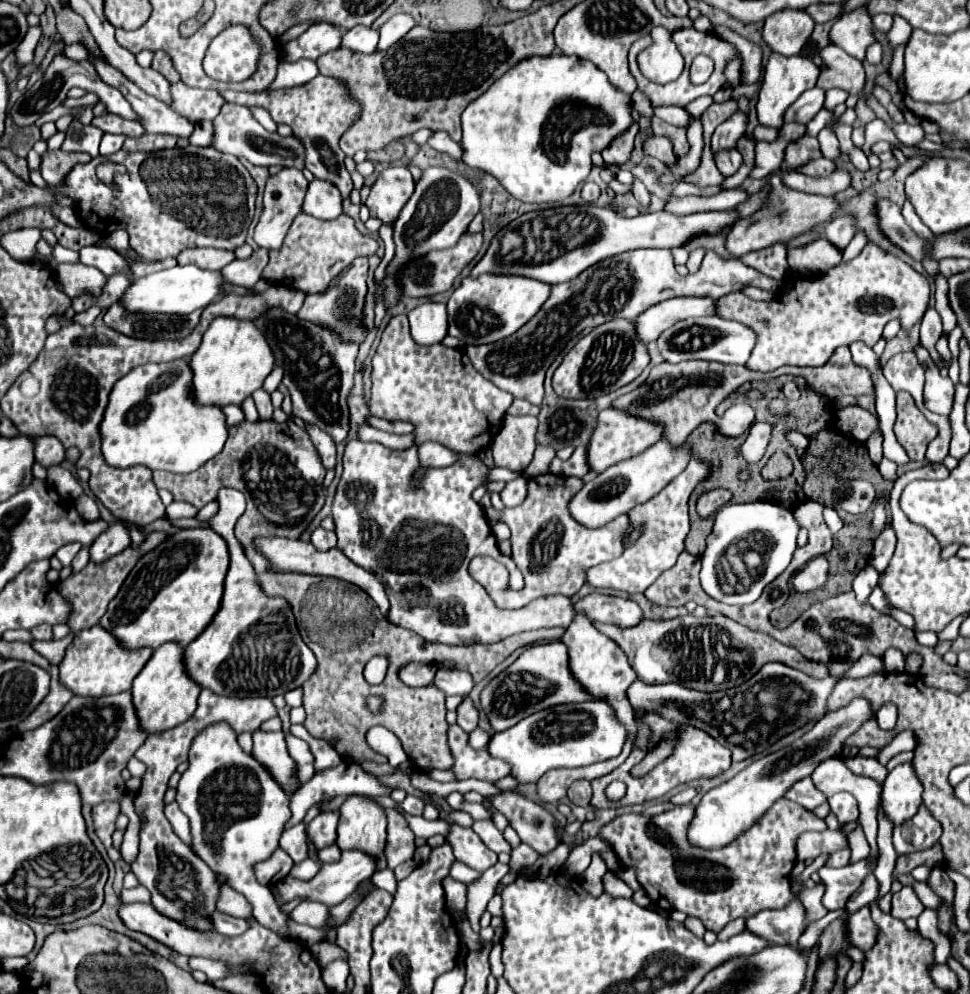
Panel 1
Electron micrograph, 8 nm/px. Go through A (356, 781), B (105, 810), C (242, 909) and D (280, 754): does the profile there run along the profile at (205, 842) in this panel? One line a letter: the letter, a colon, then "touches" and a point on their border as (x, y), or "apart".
A: touches (289, 809)
B: apart
C: touches (240, 894)
D: touches (270, 773)

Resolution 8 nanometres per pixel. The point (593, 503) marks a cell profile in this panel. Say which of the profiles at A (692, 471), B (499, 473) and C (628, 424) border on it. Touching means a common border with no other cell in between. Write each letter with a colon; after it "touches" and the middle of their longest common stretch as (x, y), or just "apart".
A: touches (661, 490)
B: apart
C: touches (631, 456)

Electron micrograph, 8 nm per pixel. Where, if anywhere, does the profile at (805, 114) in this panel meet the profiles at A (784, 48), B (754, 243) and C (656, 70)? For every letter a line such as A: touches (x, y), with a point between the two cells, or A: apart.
A: apart
B: apart
C: apart

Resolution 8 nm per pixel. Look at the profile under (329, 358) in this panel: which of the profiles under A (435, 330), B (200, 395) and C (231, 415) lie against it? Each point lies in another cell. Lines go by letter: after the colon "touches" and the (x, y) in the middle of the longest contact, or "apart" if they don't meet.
A: apart
B: touches (265, 339)
C: apart

